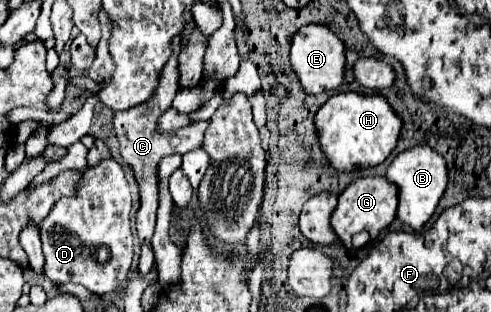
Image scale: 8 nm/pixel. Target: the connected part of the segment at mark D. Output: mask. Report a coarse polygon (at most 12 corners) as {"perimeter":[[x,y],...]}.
{"perimeter":[[110,158],[40,222],[54,284],[116,290],[134,256],[128,182]]}

